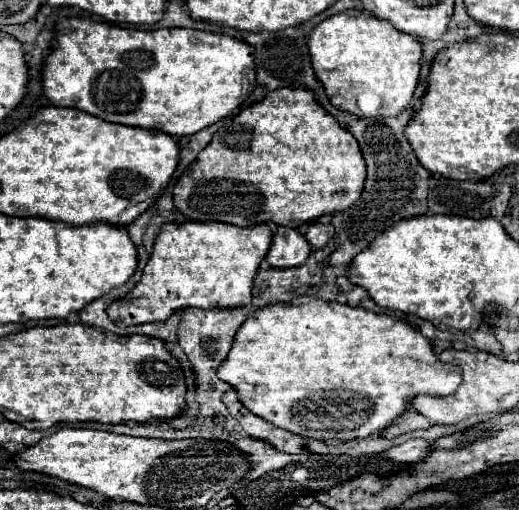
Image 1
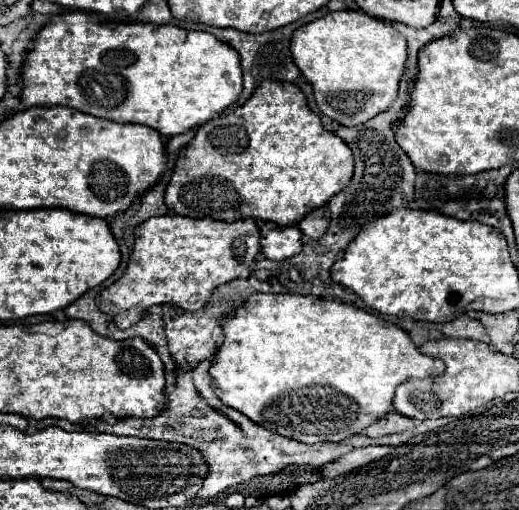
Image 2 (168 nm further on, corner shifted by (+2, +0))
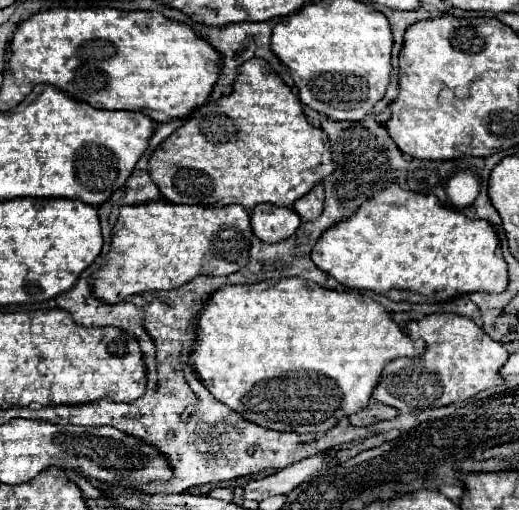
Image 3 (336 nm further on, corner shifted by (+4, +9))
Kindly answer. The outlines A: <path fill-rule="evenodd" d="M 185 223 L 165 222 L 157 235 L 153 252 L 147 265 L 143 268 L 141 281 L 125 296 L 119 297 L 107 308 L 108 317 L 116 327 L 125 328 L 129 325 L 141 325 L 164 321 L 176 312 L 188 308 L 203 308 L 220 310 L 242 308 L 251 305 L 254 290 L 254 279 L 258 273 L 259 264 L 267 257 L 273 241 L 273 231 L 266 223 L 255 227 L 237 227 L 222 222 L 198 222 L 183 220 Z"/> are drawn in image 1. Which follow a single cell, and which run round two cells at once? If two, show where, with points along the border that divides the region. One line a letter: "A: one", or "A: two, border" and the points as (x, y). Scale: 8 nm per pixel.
A: one

